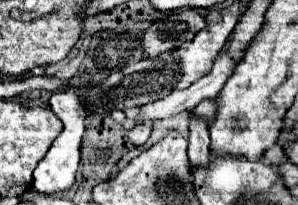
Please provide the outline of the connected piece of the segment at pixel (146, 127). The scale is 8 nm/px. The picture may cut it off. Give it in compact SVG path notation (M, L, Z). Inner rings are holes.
M142 122L142 124L138 124L138 126L134 126L134 128L130 128L130 130L126 130L126 136L128 136L128 140L132 140L134 144L138 144L138 146L142 146L148 138L150 138L150 134L152 134L152 122Z

